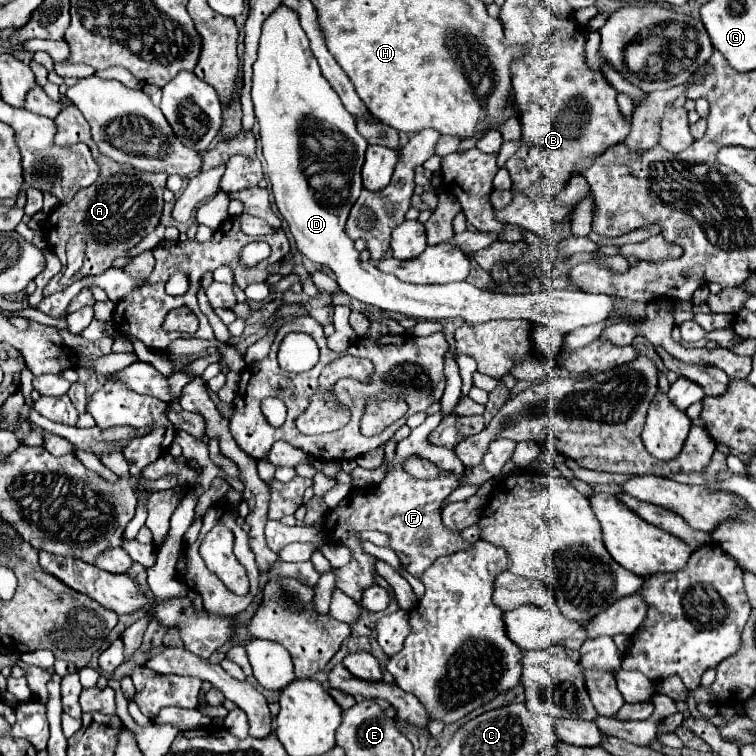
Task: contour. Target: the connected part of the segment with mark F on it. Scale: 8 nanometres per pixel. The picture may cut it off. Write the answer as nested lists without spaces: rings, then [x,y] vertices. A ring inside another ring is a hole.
[[[440,412],[428,416],[418,428],[412,430],[412,434],[398,442],[396,448],[396,456],[394,456],[394,464],[390,468],[390,472],[386,474],[386,478],[372,486],[372,488],[354,488],[350,490],[350,494],[332,510],[328,510],[326,520],[324,520],[324,534],[328,538],[328,542],[336,544],[344,544],[346,548],[350,548],[352,558],[348,564],[344,564],[342,568],[336,570],[336,586],[350,596],[352,600],[360,602],[362,600],[362,592],[368,586],[374,586],[374,576],[376,576],[376,558],[368,552],[364,552],[362,548],[362,540],[360,540],[360,532],[364,530],[378,530],[390,536],[388,546],[396,552],[400,564],[404,566],[406,572],[410,572],[412,576],[420,578],[422,572],[440,556],[448,556],[460,550],[470,550],[472,544],[466,542],[462,538],[460,532],[450,530],[442,524],[442,508],[444,508],[444,500],[464,482],[466,478],[466,468],[464,464],[458,460],[458,456],[454,454],[454,450],[448,448],[438,448],[426,442],[428,434],[440,424]],[[410,456],[418,456],[422,460],[434,462],[442,472],[442,476],[434,478],[434,480],[418,480],[412,474],[408,474],[404,470],[404,460],[408,460]]]

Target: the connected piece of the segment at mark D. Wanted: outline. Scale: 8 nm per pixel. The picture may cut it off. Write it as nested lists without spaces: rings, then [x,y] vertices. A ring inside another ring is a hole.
[[[280,6],[276,8],[276,12],[272,12],[272,16],[268,16],[268,20],[264,20],[262,26],[262,36],[260,36],[260,48],[258,48],[258,60],[254,62],[254,80],[252,80],[252,102],[254,102],[254,112],[260,124],[260,140],[262,140],[262,154],[266,158],[266,172],[268,178],[272,182],[272,192],[274,192],[274,200],[278,206],[278,212],[282,214],[282,218],[288,222],[290,232],[296,240],[296,252],[302,254],[304,258],[328,266],[334,274],[336,274],[336,282],[338,286],[352,298],[372,304],[376,308],[388,310],[388,312],[400,312],[404,316],[410,318],[422,318],[422,320],[446,320],[446,318],[464,318],[470,324],[476,322],[488,322],[488,320],[528,320],[532,324],[546,324],[546,326],[554,326],[558,328],[562,334],[568,334],[576,328],[588,326],[588,324],[596,324],[606,320],[608,316],[616,314],[616,304],[614,304],[614,296],[608,294],[590,294],[590,292],[582,292],[582,290],[574,290],[574,288],[566,288],[566,290],[548,290],[548,292],[540,292],[540,294],[500,294],[500,292],[484,292],[468,282],[452,282],[452,284],[442,284],[442,286],[416,286],[416,284],[406,284],[400,282],[396,276],[392,274],[384,274],[380,272],[374,264],[370,262],[362,262],[360,260],[360,252],[354,248],[354,242],[348,238],[346,234],[346,220],[350,214],[350,208],[354,206],[356,198],[362,192],[362,178],[360,178],[360,168],[364,164],[364,150],[366,150],[366,140],[358,134],[356,130],[356,122],[352,118],[352,114],[344,108],[344,104],[340,102],[340,98],[334,94],[332,86],[328,84],[328,80],[324,80],[316,58],[312,56],[310,50],[310,42],[308,36],[304,34],[304,30],[298,24],[298,16],[296,12]],[[306,138],[316,138],[316,142],[320,142],[322,148],[318,150],[310,150],[306,148]],[[338,142],[350,142],[350,158],[346,154],[340,152],[338,158]],[[338,164],[338,172],[342,174],[342,188],[312,188],[310,186],[310,178],[318,176],[320,172],[324,172],[330,166]]]

